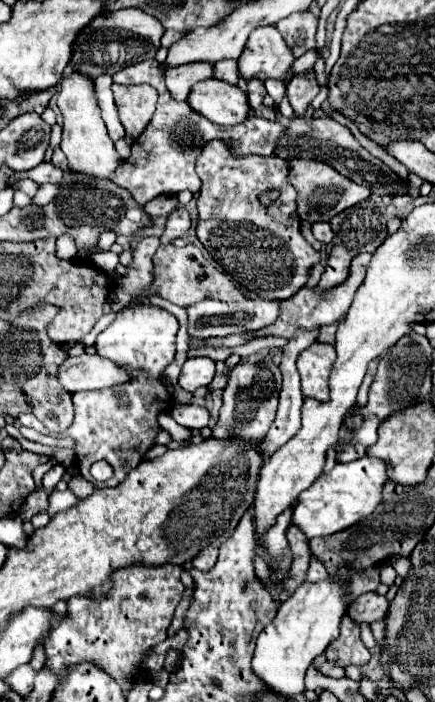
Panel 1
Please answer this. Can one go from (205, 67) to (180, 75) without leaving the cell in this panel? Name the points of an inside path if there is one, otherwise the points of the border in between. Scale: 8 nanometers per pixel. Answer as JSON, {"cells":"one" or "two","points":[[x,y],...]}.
{"cells":"one","points":[[192,69]]}

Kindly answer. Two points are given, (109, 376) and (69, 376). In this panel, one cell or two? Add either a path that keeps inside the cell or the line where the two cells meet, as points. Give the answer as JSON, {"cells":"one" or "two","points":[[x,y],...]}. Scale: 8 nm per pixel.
{"cells":"one","points":[[89,375]]}

